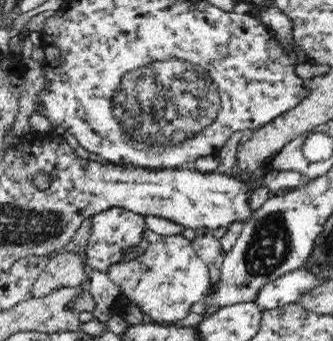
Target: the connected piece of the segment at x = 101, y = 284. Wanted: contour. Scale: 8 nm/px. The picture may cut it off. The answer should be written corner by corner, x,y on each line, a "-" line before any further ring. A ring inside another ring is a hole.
91,271
88,272
88,277
90,280
90,294
93,296
93,303
95,303
95,310
92,315
99,323
107,323
113,315
112,309
116,304
120,291
106,273

